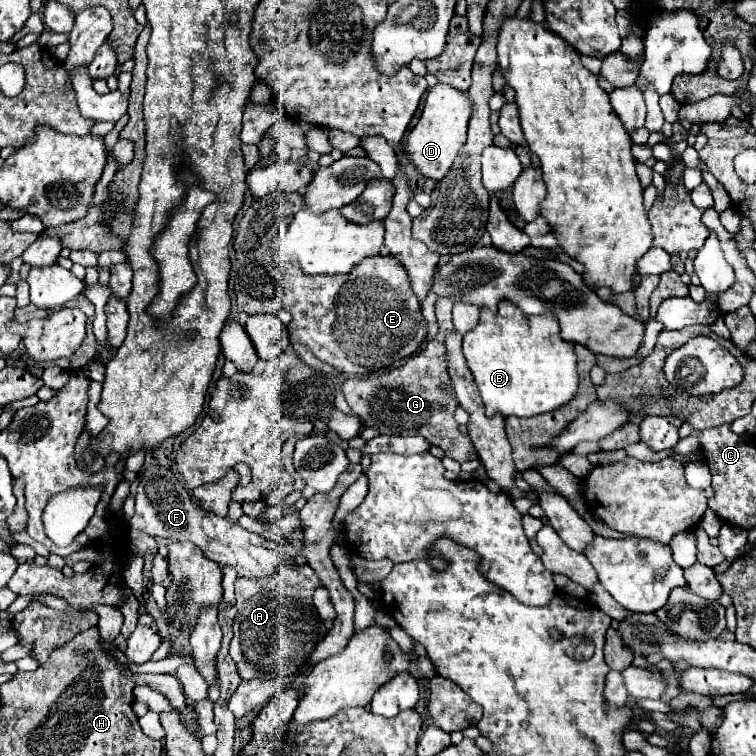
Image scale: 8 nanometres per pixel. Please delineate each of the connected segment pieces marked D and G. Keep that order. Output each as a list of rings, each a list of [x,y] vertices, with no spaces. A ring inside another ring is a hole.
[[[436,84],[434,88],[428,90],[422,116],[420,116],[418,124],[410,130],[406,144],[404,144],[406,160],[410,164],[414,164],[414,168],[424,178],[432,178],[432,180],[444,178],[444,174],[452,166],[458,150],[466,142],[466,128],[468,128],[470,112],[472,112],[472,106],[470,106],[466,92],[454,90],[452,86],[444,86],[444,84]]]
[[[438,298],[436,300],[436,320],[438,320],[438,334],[434,340],[426,342],[426,346],[408,358],[404,366],[392,368],[382,374],[370,374],[368,378],[360,380],[346,380],[342,386],[344,398],[350,408],[364,420],[366,426],[376,428],[380,434],[394,434],[394,436],[424,436],[428,442],[440,446],[448,458],[458,460],[460,464],[466,460],[478,460],[478,454],[472,446],[470,436],[460,434],[454,414],[446,414],[444,422],[444,406],[458,406],[446,392],[440,390],[440,384],[450,386],[450,376],[446,370],[444,358],[444,336],[452,330],[452,300]]]

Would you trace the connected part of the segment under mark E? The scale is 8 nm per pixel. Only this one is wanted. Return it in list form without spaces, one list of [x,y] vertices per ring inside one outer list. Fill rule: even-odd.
[[[394,256],[366,258],[350,270],[350,274],[304,274],[296,264],[284,268],[278,284],[282,286],[282,306],[292,314],[290,322],[290,340],[292,344],[308,346],[314,356],[322,362],[328,362],[336,370],[348,376],[364,376],[380,368],[392,366],[396,360],[414,354],[426,334],[426,322],[422,318],[422,308],[416,300],[416,294],[410,288],[408,274]]]

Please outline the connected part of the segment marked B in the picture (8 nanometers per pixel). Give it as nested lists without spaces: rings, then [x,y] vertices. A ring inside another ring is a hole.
[[[508,300],[498,302],[498,310],[492,312],[488,308],[480,308],[478,326],[464,334],[462,352],[466,358],[466,366],[470,368],[474,382],[482,394],[486,414],[500,412],[506,416],[534,416],[556,410],[558,406],[570,402],[578,388],[578,374],[576,374],[576,354],[574,344],[560,338],[558,320],[554,314],[538,314],[526,316],[516,304]]]

